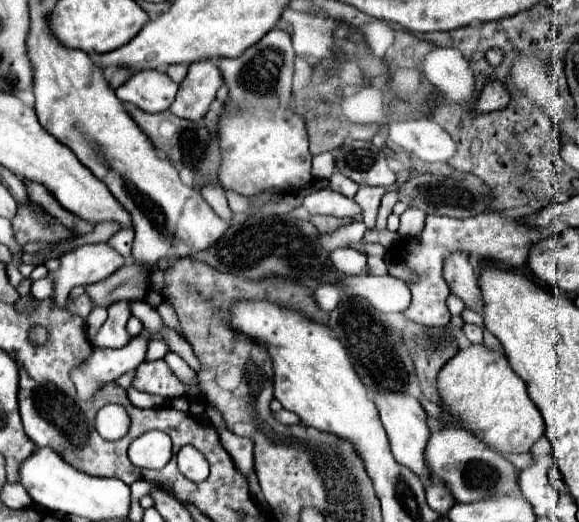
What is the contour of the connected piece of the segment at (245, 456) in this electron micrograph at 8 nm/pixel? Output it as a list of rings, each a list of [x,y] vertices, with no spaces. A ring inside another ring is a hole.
[[[215,428],[215,430],[221,438],[223,448],[227,448],[227,452],[235,460],[237,468],[241,472],[245,472],[245,476],[247,476],[253,468],[253,442],[249,438],[241,438],[237,434],[229,434],[229,430],[225,430],[225,428]]]

